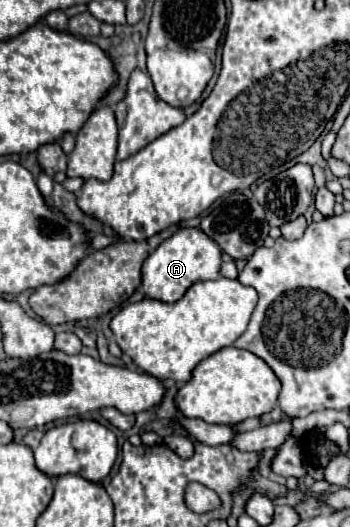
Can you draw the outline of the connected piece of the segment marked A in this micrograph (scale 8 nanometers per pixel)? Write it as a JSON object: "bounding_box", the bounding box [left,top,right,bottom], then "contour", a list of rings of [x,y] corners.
{"bounding_box":[142,228,222,302],"contour":[[[180,228],[166,238],[154,252],[148,254],[142,266],[142,290],[148,298],[160,302],[176,302],[184,292],[200,280],[214,280],[220,276],[222,252],[200,228]]]}

